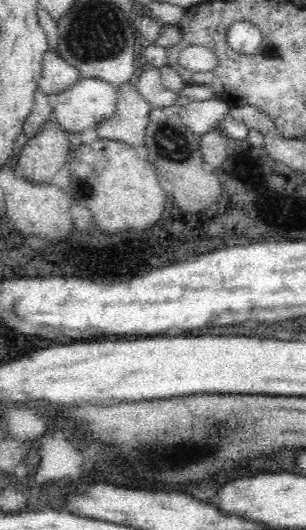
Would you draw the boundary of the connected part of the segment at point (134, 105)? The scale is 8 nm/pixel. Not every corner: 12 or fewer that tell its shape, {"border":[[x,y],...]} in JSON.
{"border":[[135,84],[115,85],[115,114],[97,138],[144,144],[151,106]]}

